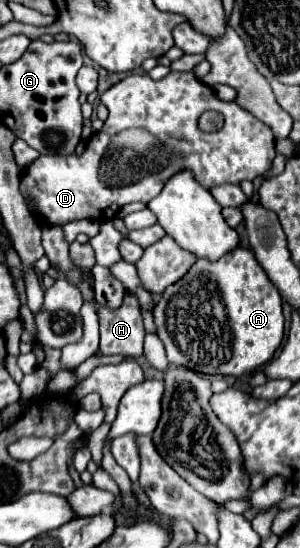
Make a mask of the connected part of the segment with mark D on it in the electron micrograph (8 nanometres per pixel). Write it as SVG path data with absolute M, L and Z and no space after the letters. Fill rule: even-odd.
M170 72L162 80L152 80L148 74L132 74L106 90L100 96L100 102L110 114L104 122L104 128L88 140L82 156L38 156L22 176L20 190L26 198L30 196L34 200L36 210L46 224L62 226L80 218L90 218L96 222L112 220L124 204L148 204L162 192L164 184L182 170L190 170L196 182L206 190L212 190L220 184L240 184L242 180L252 182L270 168L276 156L276 138L272 130L256 120L250 112L242 110L238 104L218 100L216 92L200 82L192 72ZM204 110L216 110L224 114L224 126L218 132L206 134L198 130L198 118Z

